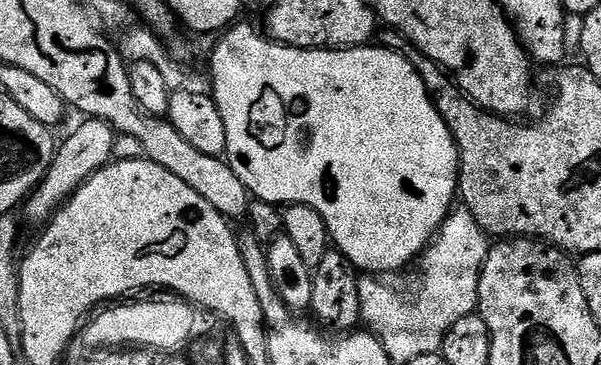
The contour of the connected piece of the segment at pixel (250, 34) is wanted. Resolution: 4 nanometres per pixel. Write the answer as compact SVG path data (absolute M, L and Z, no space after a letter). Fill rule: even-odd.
M238 21L221 36L210 55L210 83L214 86L212 98L220 109L224 119L226 134L225 162L229 163L232 173L240 177L247 192L254 199L263 199L265 203L289 205L299 203L308 205L324 217L324 225L330 234L330 242L350 262L351 267L362 273L389 275L409 268L430 246L438 228L447 215L451 214L456 203L458 189L458 146L454 143L448 125L440 117L433 99L431 99L420 73L401 51L388 46L367 45L365 47L344 47L341 49L311 49L309 47L286 47L276 43L261 30L254 31L250 23Z

